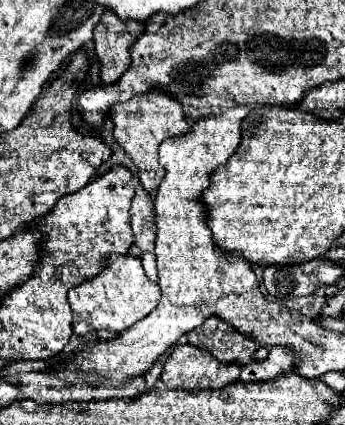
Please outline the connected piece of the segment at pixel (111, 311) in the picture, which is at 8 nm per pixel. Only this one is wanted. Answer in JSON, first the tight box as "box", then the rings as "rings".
{"box":[69,254,161,336],"rings":[[[131,254],[113,256],[109,258],[105,272],[69,290],[69,304],[73,310],[73,332],[79,336],[93,330],[123,332],[141,318],[145,318],[159,304],[159,298],[161,288],[157,282],[151,282],[145,276],[139,258]]]}

